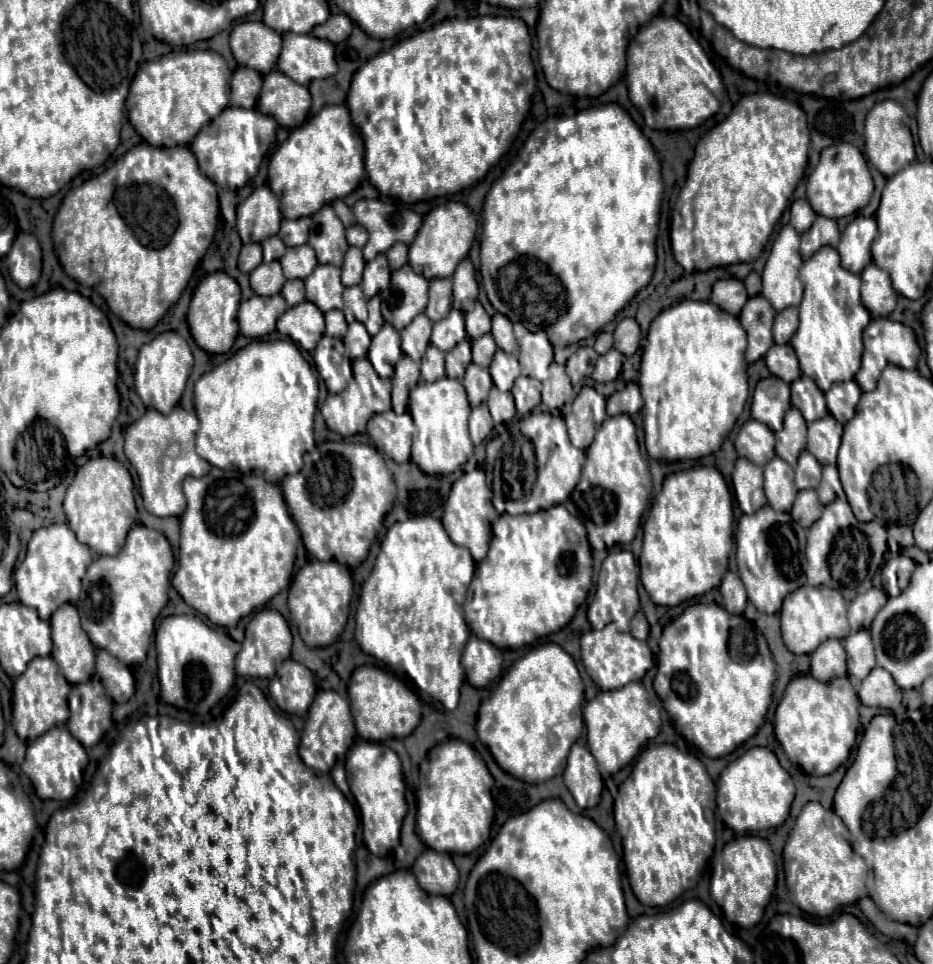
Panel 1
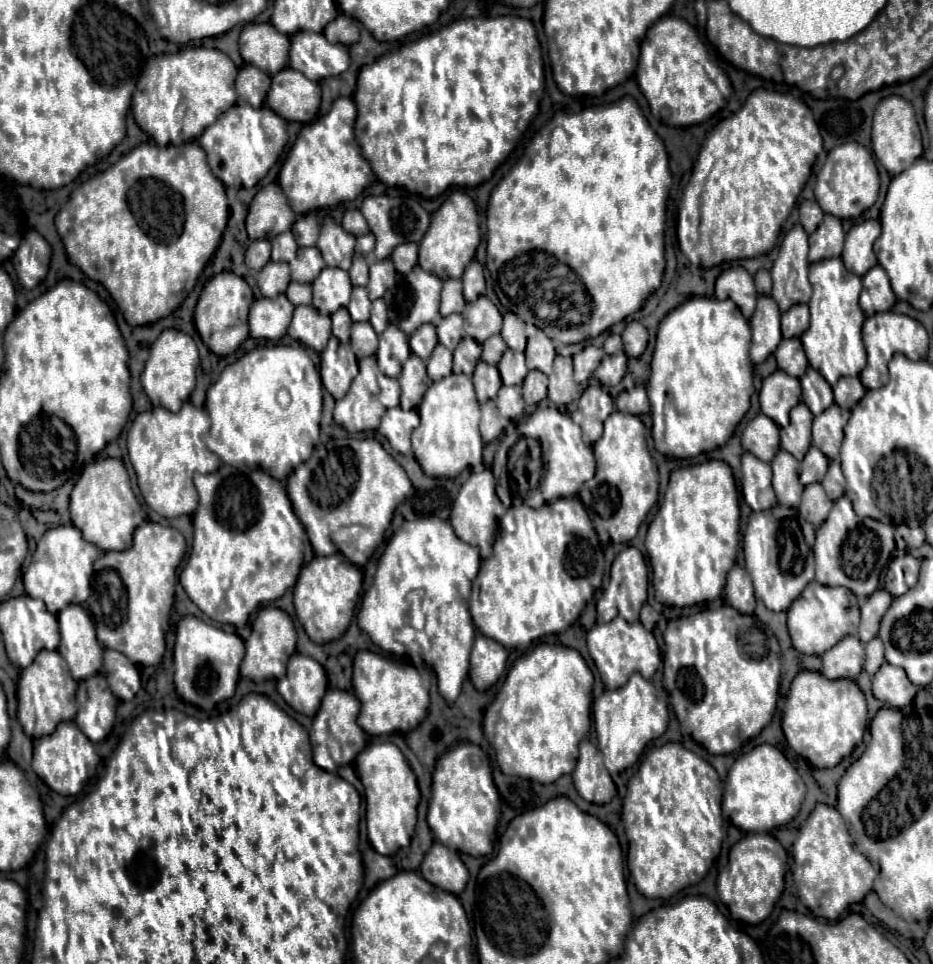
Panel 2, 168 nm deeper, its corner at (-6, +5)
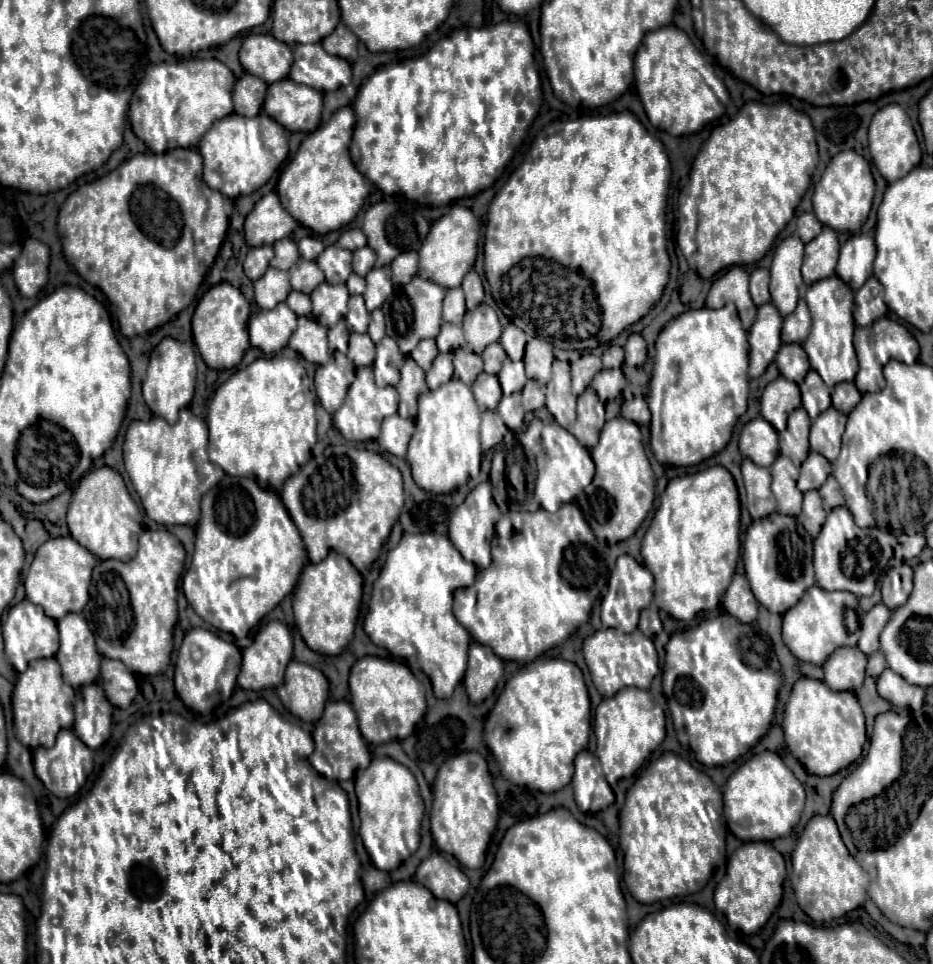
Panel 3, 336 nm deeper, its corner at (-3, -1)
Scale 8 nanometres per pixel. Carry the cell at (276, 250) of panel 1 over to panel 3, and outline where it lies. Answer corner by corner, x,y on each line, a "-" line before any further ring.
292,238
278,240
278,242
274,244
274,254
276,254
276,256
272,258
270,266
280,268
280,270
288,270
288,268
300,258
298,246
296,246
296,242
294,242

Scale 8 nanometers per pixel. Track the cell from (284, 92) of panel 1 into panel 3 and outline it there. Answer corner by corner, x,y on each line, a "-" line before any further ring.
284,78
268,86
264,112
290,132
312,132
320,124
322,92

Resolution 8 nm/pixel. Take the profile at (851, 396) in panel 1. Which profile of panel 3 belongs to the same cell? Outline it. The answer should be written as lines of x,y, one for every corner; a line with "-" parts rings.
840,382
832,388
832,406
844,414
848,414
858,402
862,394
854,386
854,382

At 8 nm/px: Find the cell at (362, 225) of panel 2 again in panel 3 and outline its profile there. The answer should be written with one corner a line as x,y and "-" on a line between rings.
356,228
344,230
336,244
338,244
340,248
346,248
346,250
358,250
358,248
366,246
366,236
364,236
362,230
356,230

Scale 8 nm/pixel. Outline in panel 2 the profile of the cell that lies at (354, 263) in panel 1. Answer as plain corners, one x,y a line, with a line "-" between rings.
355,254
349,276
351,276
353,286
365,286
367,280
369,280
369,262
367,262
367,258
363,258
361,254

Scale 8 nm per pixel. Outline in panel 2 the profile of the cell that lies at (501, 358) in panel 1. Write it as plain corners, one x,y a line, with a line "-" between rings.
509,348
505,350
501,362
497,364
505,386
515,386
515,384
523,382
523,378
527,376
527,366
523,366
523,362
525,362
523,354
509,350

